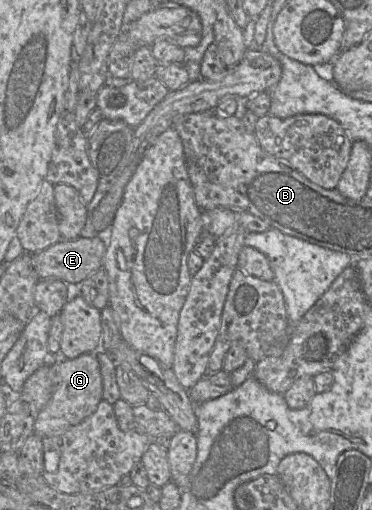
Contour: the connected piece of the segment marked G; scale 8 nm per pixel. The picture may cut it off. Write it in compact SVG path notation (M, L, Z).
M85 353L74 359L61 359L57 363L59 385L49 401L38 413L34 433L40 438L58 435L92 415L102 400L102 376L95 353Z

